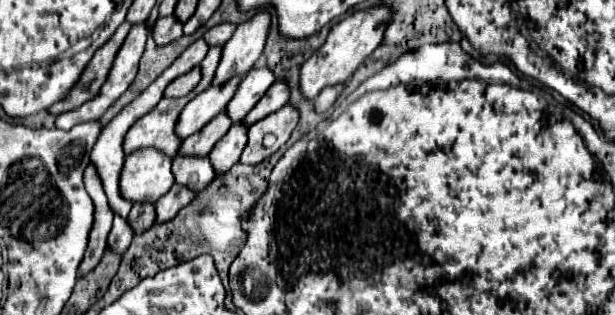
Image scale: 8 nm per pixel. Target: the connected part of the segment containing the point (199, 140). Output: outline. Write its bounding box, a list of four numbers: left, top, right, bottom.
[177,113,231,157]

